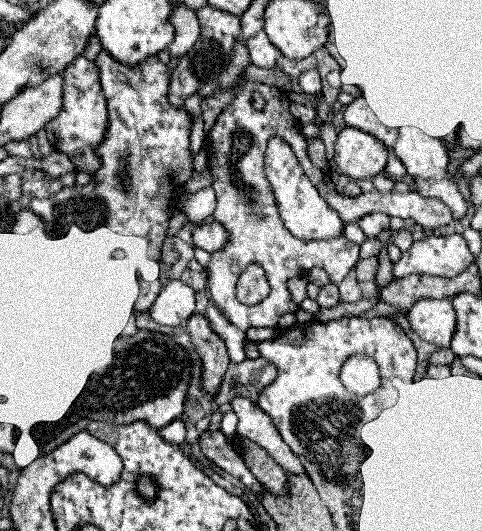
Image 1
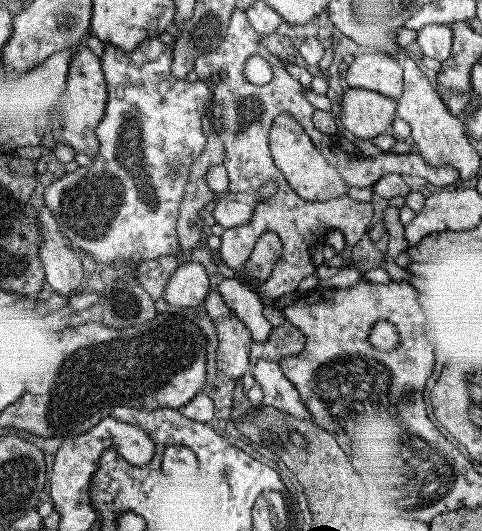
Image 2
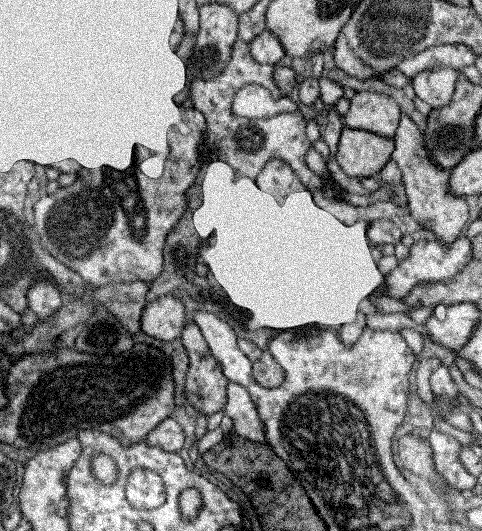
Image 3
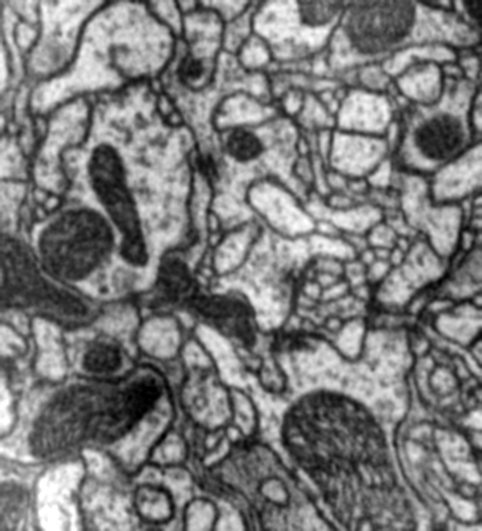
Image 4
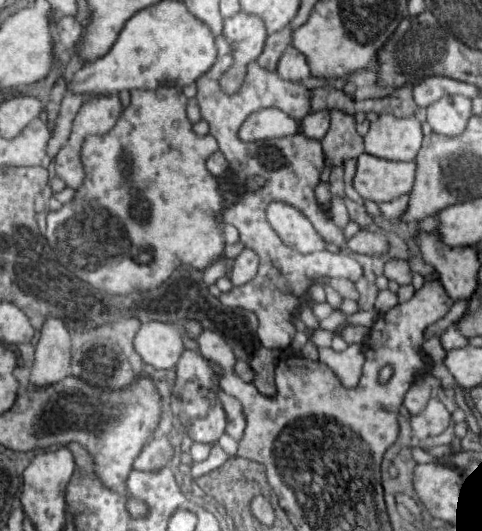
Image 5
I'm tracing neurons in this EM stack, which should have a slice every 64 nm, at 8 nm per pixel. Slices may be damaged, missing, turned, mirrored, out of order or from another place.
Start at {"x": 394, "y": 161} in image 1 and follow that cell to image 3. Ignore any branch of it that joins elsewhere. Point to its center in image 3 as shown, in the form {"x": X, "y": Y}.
{"x": 391, "y": 174}

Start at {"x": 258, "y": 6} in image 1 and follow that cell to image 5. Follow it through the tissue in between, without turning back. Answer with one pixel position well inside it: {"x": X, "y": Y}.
{"x": 277, "y": 44}

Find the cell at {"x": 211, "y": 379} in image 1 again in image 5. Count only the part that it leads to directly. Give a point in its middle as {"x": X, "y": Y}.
{"x": 195, "y": 401}

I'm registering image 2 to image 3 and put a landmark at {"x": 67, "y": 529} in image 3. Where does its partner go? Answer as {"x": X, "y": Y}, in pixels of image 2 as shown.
{"x": 104, "y": 511}

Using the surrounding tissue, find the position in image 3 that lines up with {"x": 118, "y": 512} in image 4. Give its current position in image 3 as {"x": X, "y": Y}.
{"x": 107, "y": 497}

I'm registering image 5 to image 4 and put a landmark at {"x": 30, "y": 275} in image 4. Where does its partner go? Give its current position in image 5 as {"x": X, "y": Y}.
{"x": 42, "y": 262}

